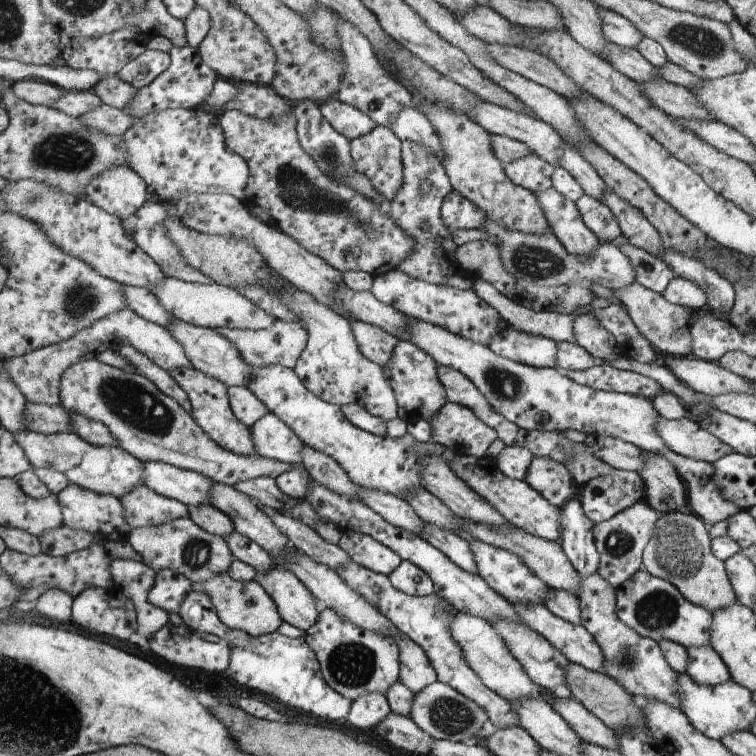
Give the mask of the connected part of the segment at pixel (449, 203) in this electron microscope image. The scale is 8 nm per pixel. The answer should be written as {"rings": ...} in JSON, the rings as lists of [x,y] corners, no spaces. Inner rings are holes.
{"rings":[[[454,192],[445,198],[442,207],[442,216],[445,226],[451,230],[461,228],[478,228],[482,230],[487,224],[486,213],[471,200],[464,198],[460,193]]]}

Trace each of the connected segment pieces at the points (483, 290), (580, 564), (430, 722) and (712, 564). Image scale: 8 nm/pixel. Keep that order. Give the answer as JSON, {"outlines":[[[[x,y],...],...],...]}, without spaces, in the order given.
{"outlines":[[[[478,278],[472,288],[517,330],[557,342],[565,341],[571,344],[577,342],[574,336],[575,313],[562,314],[557,311],[547,313],[545,310],[530,309],[503,295],[483,278]]],[[[579,497],[559,508],[562,549],[579,574],[597,573],[601,557],[594,539],[596,524],[585,514]]],[[[439,680],[416,693],[410,716],[433,739],[474,743],[479,737],[485,737],[490,726],[490,718],[483,707],[475,704],[475,701],[467,698],[451,685]]],[[[671,511],[661,514],[655,531],[655,536],[651,538],[644,550],[644,566],[656,577],[661,577],[672,582],[683,593],[683,596],[693,604],[707,607],[707,610],[714,612],[717,609],[731,606],[738,601],[738,594],[734,591],[730,574],[726,569],[726,562],[714,553],[712,549],[713,538],[709,527],[704,520],[691,511]]]]}

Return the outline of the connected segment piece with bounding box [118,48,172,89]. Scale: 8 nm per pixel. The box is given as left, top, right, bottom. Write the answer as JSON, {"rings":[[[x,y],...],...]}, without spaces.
{"rings":[[[148,48],[147,52],[140,54],[128,65],[125,65],[118,75],[136,89],[140,89],[151,84],[160,74],[163,74],[171,63],[170,53]]]}

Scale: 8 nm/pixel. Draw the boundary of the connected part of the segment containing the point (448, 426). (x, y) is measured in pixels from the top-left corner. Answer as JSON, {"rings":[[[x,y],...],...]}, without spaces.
{"rings":[[[448,401],[429,422],[434,434],[432,442],[445,445],[457,455],[485,458],[498,437],[498,432],[471,407],[456,402]]]}

